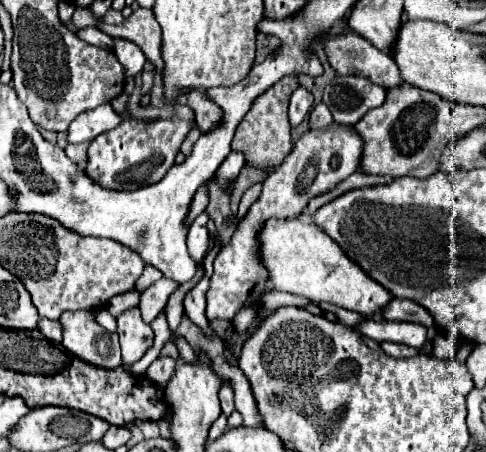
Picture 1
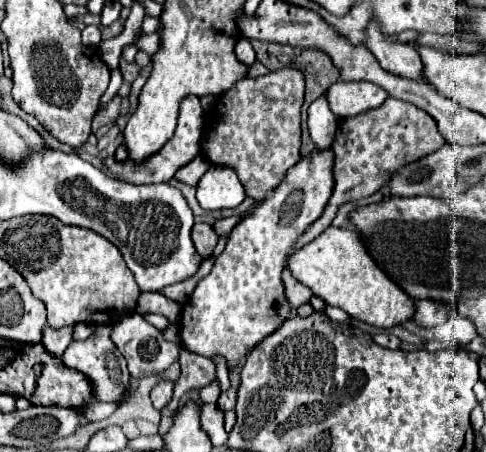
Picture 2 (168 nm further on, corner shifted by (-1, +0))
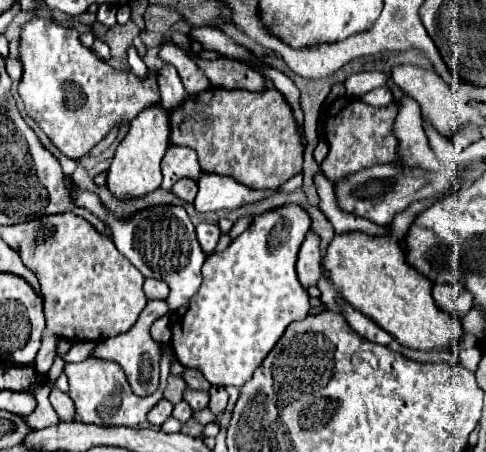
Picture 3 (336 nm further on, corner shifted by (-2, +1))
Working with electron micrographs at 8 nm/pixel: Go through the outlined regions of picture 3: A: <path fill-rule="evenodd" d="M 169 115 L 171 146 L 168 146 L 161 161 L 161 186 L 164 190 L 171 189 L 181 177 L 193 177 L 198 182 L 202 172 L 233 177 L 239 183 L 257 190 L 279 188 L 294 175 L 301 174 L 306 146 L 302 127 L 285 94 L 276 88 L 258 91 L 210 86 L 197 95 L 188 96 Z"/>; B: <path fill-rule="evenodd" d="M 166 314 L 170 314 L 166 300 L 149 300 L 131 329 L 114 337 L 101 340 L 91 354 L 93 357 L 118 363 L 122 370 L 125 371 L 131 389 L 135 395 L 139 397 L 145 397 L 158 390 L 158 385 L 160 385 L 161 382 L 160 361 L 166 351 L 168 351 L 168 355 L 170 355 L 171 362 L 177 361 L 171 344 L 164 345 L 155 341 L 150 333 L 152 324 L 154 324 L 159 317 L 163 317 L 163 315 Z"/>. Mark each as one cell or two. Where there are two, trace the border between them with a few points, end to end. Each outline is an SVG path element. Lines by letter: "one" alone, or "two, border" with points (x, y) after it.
A: two, border (171, 144), (189, 146), (196, 154), (199, 167), (203, 171)
B: one

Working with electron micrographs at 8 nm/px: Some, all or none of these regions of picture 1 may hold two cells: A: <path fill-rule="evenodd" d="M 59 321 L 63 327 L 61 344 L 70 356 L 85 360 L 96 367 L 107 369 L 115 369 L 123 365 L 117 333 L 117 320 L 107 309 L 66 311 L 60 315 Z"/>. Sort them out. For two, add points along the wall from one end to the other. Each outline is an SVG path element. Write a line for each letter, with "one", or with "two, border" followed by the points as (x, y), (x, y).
A: two, border (97, 311), (95, 313), (96, 320), (110, 331), (116, 333)

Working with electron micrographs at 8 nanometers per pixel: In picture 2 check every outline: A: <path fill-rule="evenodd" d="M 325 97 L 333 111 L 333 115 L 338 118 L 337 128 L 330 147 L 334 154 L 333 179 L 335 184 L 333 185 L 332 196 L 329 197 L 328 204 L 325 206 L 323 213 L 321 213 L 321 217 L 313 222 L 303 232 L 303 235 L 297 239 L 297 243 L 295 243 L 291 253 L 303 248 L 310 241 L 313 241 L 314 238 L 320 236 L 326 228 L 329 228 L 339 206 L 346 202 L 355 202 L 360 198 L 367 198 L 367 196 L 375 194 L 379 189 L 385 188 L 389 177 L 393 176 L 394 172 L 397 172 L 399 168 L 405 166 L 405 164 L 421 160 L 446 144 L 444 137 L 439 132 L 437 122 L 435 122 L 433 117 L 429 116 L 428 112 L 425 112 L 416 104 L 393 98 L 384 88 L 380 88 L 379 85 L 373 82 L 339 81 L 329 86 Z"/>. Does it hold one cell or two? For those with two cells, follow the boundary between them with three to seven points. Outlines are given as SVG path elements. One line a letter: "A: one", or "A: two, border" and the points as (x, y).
A: two, border (389, 95), (378, 107), (362, 111), (357, 115), (340, 117), (338, 119)

